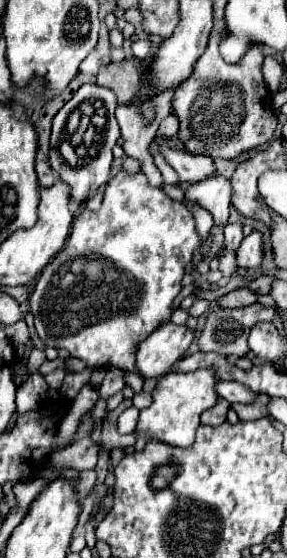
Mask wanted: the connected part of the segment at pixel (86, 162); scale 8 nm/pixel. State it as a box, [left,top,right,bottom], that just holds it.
[50,89,120,201]

